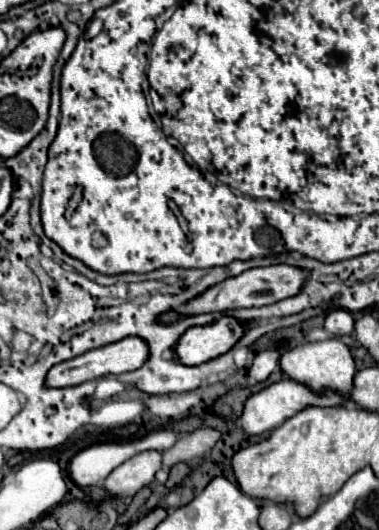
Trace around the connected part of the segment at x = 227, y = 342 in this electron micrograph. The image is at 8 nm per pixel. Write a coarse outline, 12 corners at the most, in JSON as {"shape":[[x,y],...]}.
{"shape":[[231,316],[189,328],[173,350],[199,366],[231,350],[245,328]]}

